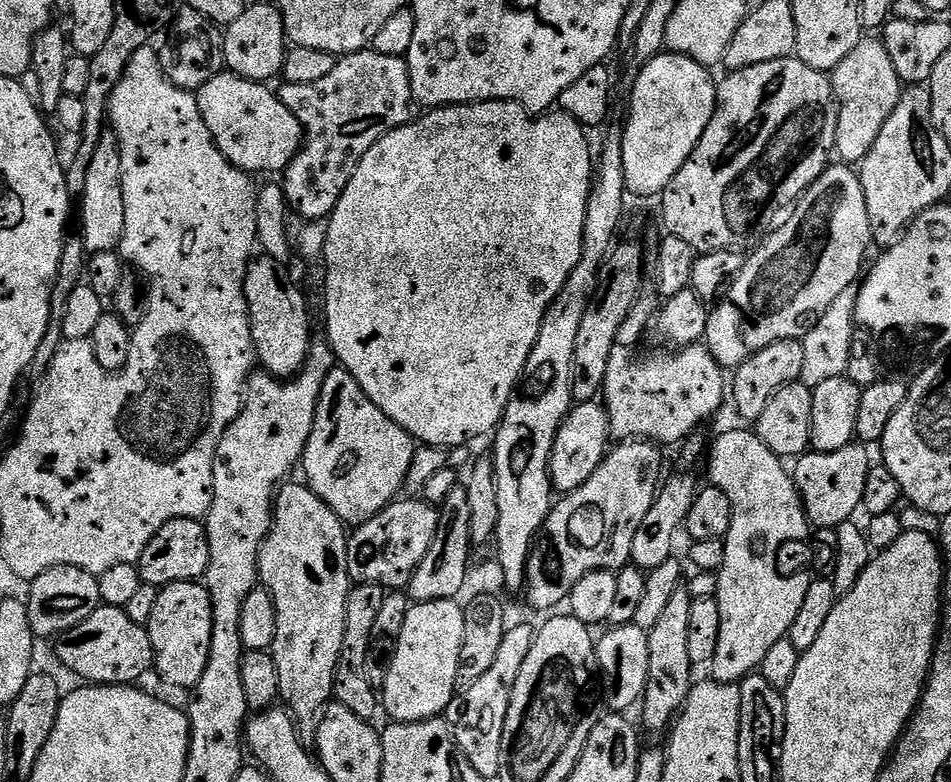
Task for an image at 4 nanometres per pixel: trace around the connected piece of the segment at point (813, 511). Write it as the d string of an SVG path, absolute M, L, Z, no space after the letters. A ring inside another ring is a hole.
M853 442L842 446L842 450L834 450L833 452L818 452L809 450L795 461L794 479L796 481L796 489L800 495L800 500L804 504L804 512L808 515L809 525L813 529L818 528L834 528L840 524L844 524L848 520L853 519L861 511L864 503L864 495L866 494L866 474L870 474L870 470L874 466L874 460L868 457L869 449L859 442Z

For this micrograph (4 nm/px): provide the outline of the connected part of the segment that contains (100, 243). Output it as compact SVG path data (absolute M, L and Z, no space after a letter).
M115 135L101 136L98 147L92 156L87 157L86 163L88 169L84 172L84 197L80 200L80 236L84 239L85 253L114 252L119 249L122 234L126 230L126 202L122 198L122 158Z

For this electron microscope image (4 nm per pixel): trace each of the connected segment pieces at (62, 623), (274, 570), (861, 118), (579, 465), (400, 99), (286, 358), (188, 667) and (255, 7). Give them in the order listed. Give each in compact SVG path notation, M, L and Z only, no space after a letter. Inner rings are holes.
M65 564L54 566L46 570L38 579L31 581L29 588L32 589L29 590L28 596L26 595L28 617L32 632L38 638L63 636L86 618L90 618L90 614L94 614L94 610L102 604L99 579L78 566L66 566Z
M285 483L276 493L272 530L260 548L259 583L271 594L278 614L278 630L270 651L274 666L278 666L280 700L298 725L301 744L312 746L316 742L320 714L333 699L334 674L342 654L342 634L346 634L346 602L354 581L348 574L349 533L344 521L336 517L334 510L307 483L292 483Z
M861 38L858 46L854 46L854 50L850 50L850 54L846 54L846 58L842 58L842 62L838 62L838 66L832 69L830 79L836 95L836 105L840 107L835 155L843 163L856 166L866 158L866 154L870 154L870 146L874 146L878 134L882 134L886 118L894 114L902 82L898 78L898 70L894 70L894 62L890 62L890 54L886 54L883 39L880 38Z
M596 400L573 403L568 417L562 422L558 434L554 438L554 446L548 463L548 473L552 479L552 487L557 493L567 494L578 490L594 470L604 461L610 451L610 429L608 412L603 403Z
M371 50L351 52L349 56L337 59L334 70L330 70L327 78L309 82L306 86L281 83L279 87L280 101L304 127L304 143L282 173L282 187L287 205L293 213L304 216L305 221L324 220L331 216L338 206L354 170L360 165L370 146L374 146L393 128L412 123L414 101L407 59L402 56L378 54Z
M260 254L249 263L244 279L256 359L267 375L277 378L291 378L303 368L314 339L312 324L308 321L308 300L286 269L283 263Z
M194 580L163 585L146 627L156 655L155 675L160 675L172 688L195 688L202 674L206 674L206 662L210 662L210 638L214 630L214 614L207 587Z
M249 3L241 16L224 32L224 62L227 71L244 80L272 82L284 70L284 56L288 53L290 41L284 35L284 18L275 3Z

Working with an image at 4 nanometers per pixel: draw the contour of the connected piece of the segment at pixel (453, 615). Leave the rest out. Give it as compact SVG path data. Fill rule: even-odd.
M435 600L434 602L426 602L425 604L416 602L411 605L406 614L406 623L402 626L402 638L398 638L394 654L388 661L388 670L384 674L382 681L382 708L392 715L393 721L405 724L406 722L418 722L419 720L435 720L443 717L448 711L448 704L452 697L457 695L458 681L460 680L460 659L462 658L462 638L466 634L466 618L464 617L464 604L456 600Z

